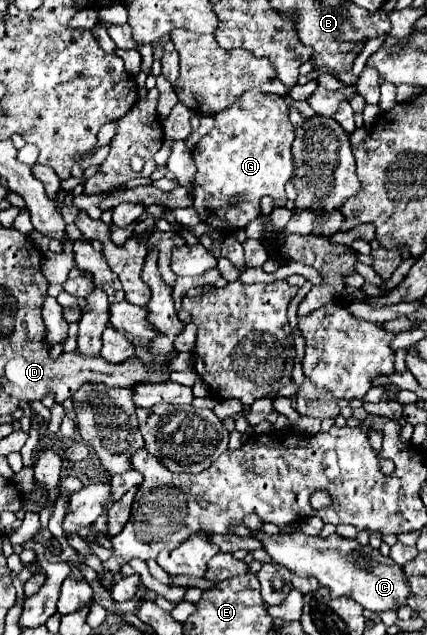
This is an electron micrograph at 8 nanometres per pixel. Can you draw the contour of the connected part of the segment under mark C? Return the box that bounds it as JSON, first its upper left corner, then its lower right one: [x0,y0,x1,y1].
[256,532,410,612]

